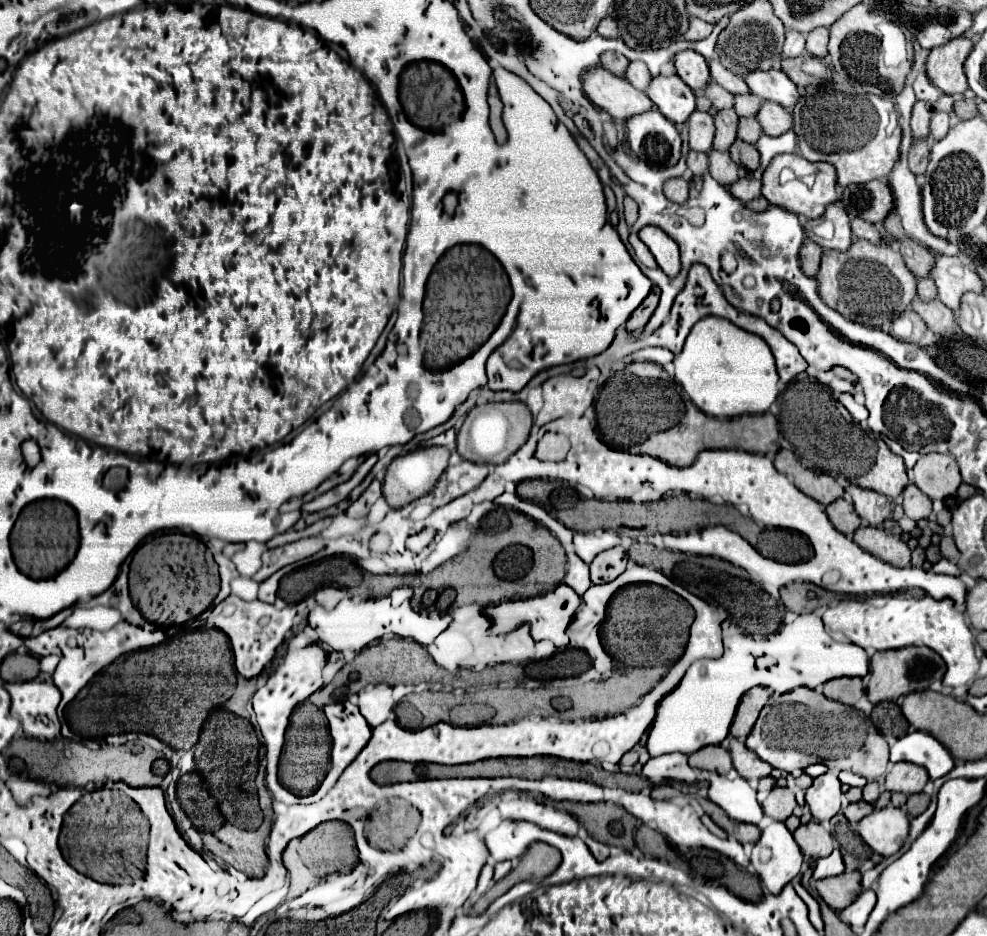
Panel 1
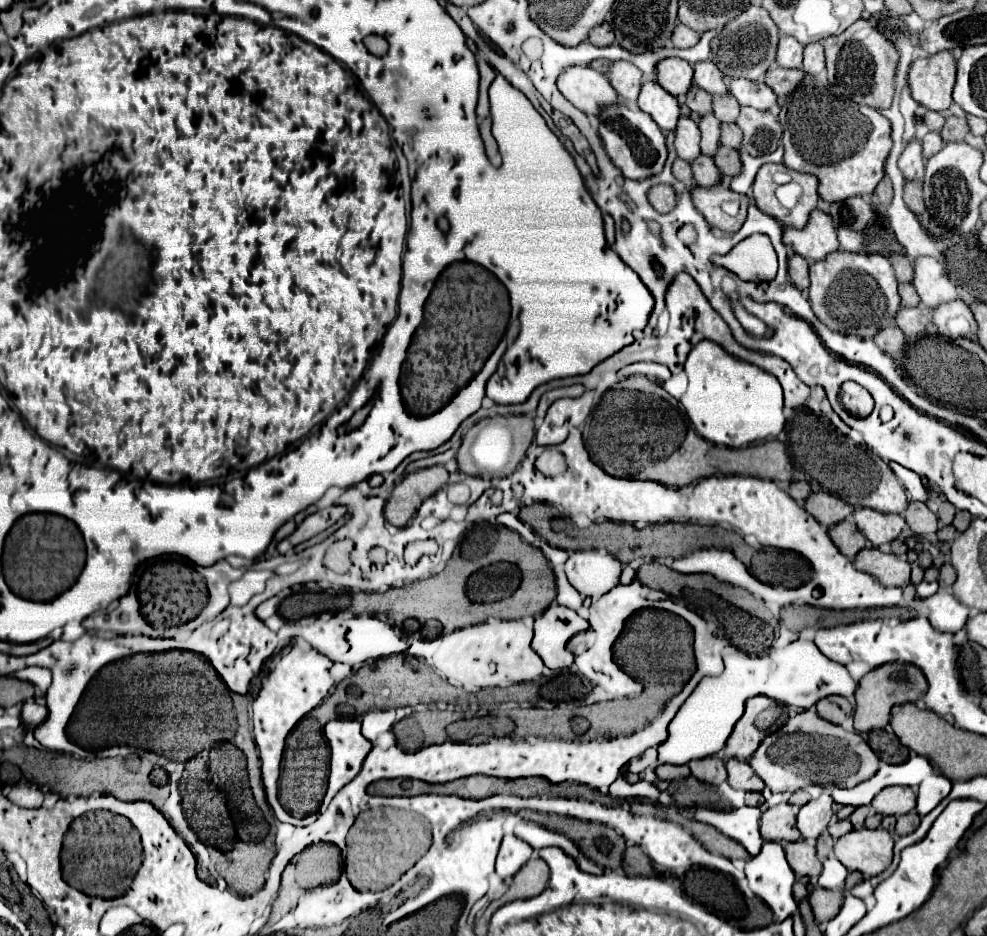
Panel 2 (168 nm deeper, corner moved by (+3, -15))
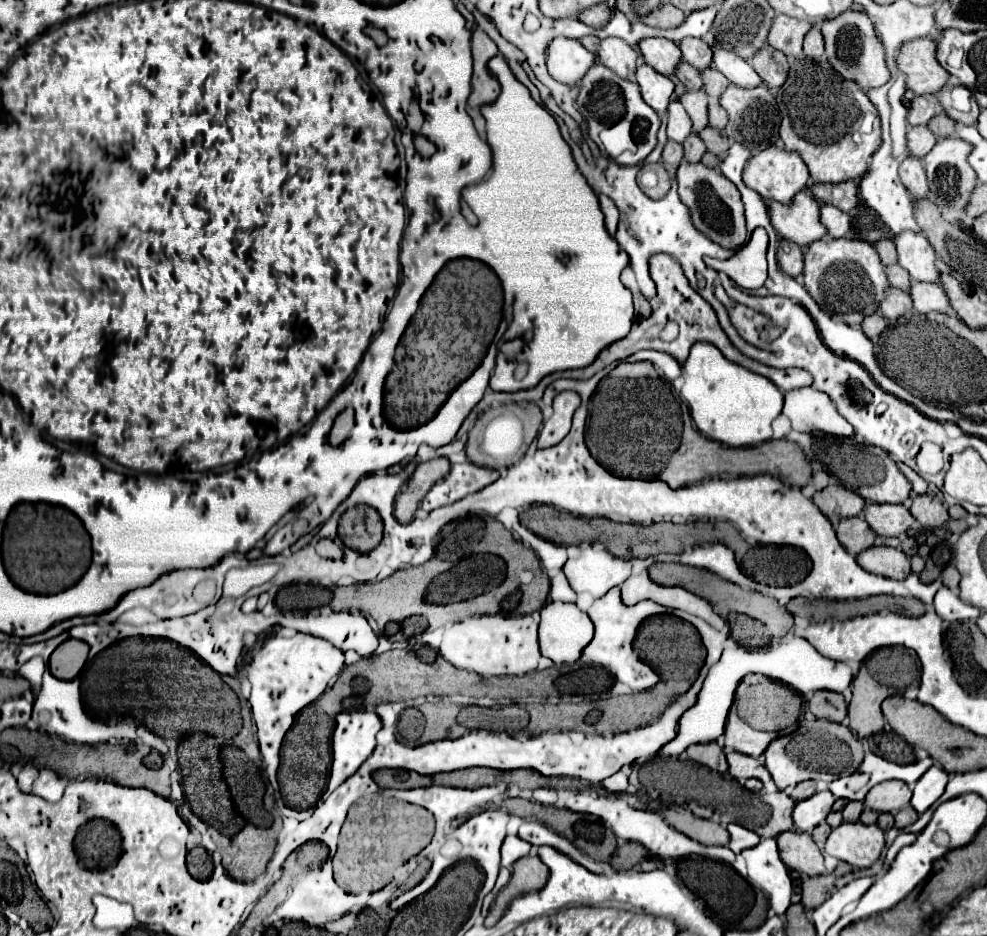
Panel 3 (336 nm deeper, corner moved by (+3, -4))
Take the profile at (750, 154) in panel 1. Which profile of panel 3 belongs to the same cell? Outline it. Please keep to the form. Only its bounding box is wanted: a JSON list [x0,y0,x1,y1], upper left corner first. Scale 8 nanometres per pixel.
[699,127,729,155]

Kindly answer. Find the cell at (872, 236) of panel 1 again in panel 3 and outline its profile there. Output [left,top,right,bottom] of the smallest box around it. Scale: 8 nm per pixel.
[821,205,851,237]

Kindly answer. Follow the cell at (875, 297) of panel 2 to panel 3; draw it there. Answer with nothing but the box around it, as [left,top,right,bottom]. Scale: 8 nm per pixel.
[805,239,889,327]

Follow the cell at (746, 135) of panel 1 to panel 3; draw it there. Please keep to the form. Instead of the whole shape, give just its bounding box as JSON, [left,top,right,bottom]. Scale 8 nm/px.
[709,101,727,131]

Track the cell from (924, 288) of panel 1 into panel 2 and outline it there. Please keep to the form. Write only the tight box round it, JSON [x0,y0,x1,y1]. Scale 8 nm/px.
[899,284,919,306]

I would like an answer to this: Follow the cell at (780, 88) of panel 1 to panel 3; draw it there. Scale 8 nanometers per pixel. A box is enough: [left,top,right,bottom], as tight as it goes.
[713,47,761,89]

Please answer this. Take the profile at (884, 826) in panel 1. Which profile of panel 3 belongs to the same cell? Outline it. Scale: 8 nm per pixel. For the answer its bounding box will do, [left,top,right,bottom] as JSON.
[825,823,885,867]

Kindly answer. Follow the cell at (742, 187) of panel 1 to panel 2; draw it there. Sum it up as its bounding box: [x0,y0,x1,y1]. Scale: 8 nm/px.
[691,184,749,234]

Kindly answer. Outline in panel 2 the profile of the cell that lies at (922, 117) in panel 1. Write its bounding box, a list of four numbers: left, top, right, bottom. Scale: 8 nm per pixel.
[899,140,925,182]

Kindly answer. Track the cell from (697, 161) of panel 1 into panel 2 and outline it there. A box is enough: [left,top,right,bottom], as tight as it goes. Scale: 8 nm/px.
[673,158,693,184]

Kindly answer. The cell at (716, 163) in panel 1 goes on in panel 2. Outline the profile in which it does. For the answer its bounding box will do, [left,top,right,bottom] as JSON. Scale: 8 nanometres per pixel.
[691,156,721,186]

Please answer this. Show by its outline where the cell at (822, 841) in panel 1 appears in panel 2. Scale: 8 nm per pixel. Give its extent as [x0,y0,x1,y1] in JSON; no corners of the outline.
[785,840,821,880]

